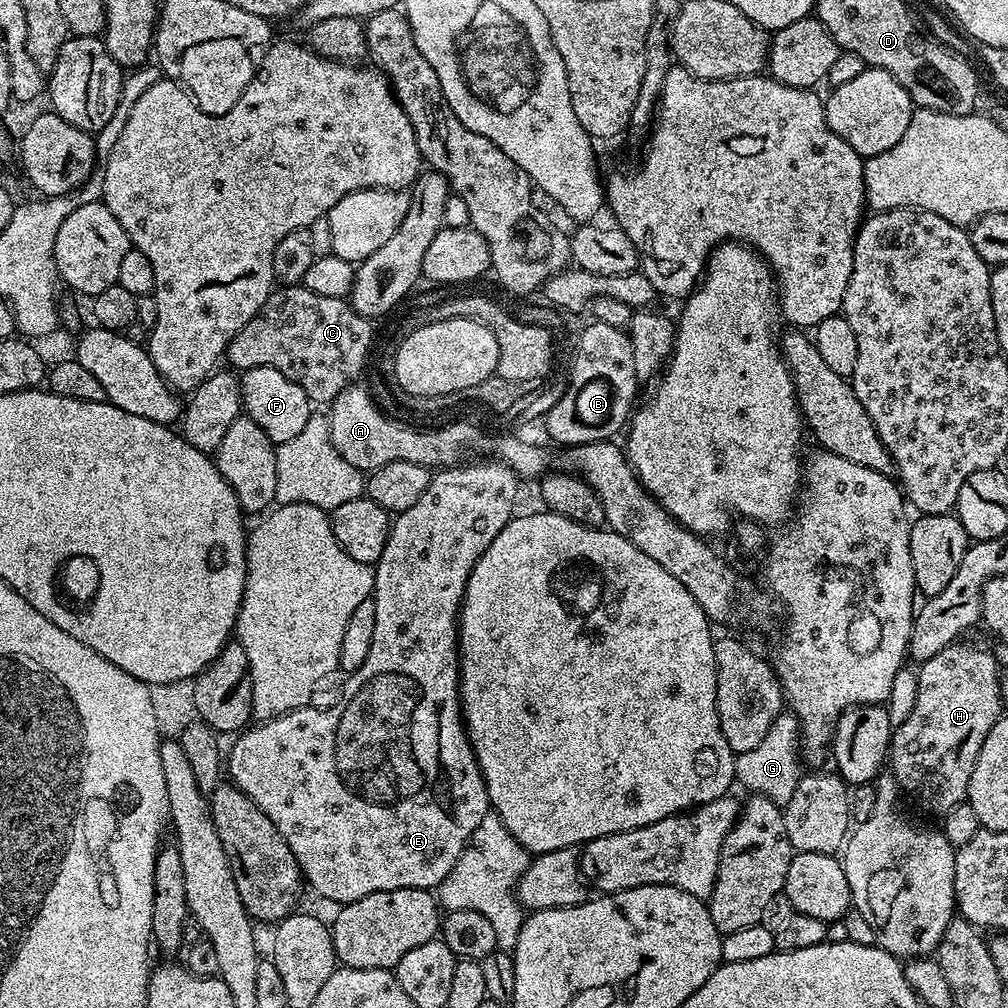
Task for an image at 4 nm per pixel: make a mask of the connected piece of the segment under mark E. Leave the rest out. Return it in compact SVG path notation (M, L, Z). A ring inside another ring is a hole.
M480 460L477 464L468 464L469 462L461 463L459 466L453 466L437 471L433 475L430 486L426 486L426 494L422 494L422 498L418 498L418 502L414 502L414 506L410 506L410 510L399 513L391 521L388 529L388 537L386 538L386 550L382 550L382 558L378 558L378 562L374 565L376 569L376 586L374 589L374 599L376 602L376 613L374 614L374 642L370 642L370 654L366 654L366 662L362 662L362 666L358 666L358 670L354 670L347 677L348 680L344 684L344 689L341 690L341 700L337 704L332 704L329 708L316 708L317 706L305 706L303 708L295 708L292 712L287 712L285 716L276 716L273 720L265 720L249 727L247 730L239 733L235 737L236 745L232 749L227 749L226 752L226 772L230 775L231 783L236 785L236 789L244 796L250 797L256 805L261 808L270 818L270 822L274 822L274 826L278 826L278 830L282 834L282 838L286 838L286 842L290 846L290 850L294 854L294 858L300 863L300 875L308 884L321 896L324 900L333 900L336 906L343 906L354 902L358 898L366 898L366 894L378 894L386 890L402 890L403 888L427 888L435 889L446 878L446 874L450 874L450 870L454 870L454 866L458 862L458 858L462 854L462 850L468 841L471 840L474 830L478 830L478 826L482 822L482 818L490 815L490 805L488 802L488 791L486 790L486 782L484 776L480 773L480 767L476 761L476 755L472 749L472 744L468 740L468 734L464 727L462 713L460 710L460 650L458 647L458 617L460 614L460 606L464 603L464 591L468 585L470 574L474 570L476 563L482 558L482 554L490 546L490 542L494 542L494 538L498 538L498 534L508 525L508 521L514 515L512 507L516 504L516 483L518 477L515 472L511 472L504 464L499 462L491 462Z

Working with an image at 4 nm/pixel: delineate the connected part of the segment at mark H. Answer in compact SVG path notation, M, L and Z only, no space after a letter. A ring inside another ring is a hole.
M957 642L946 650L938 650L934 658L919 665L916 676L916 697L912 700L912 709L904 721L895 725L892 734L892 746L888 749L890 773L905 793L909 792L928 812L943 814L950 806L965 803L970 786L970 774L974 774L974 762L990 726L1001 719L1000 678L1002 669L996 660L984 648L975 648L972 644Z

